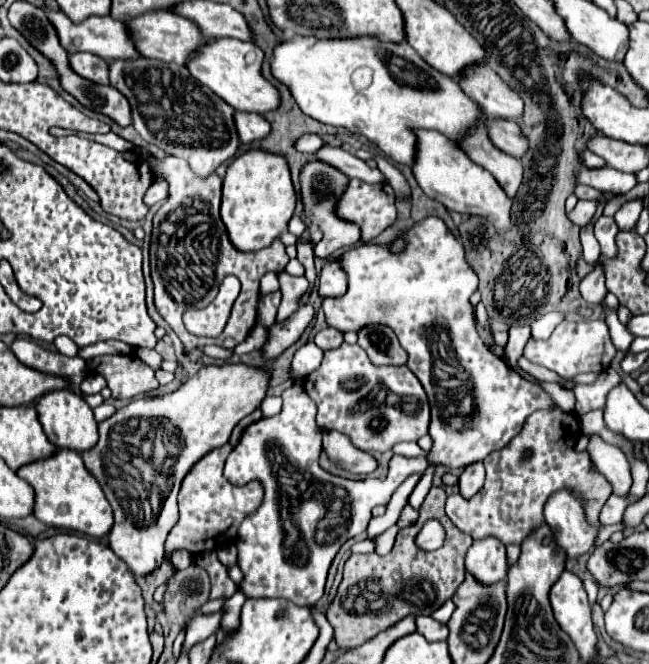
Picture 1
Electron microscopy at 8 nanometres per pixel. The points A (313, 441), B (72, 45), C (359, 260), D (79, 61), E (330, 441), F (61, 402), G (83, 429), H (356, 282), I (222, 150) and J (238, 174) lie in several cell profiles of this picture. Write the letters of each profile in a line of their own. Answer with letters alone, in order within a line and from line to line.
A
B
C H
D
E
F G
I
J

